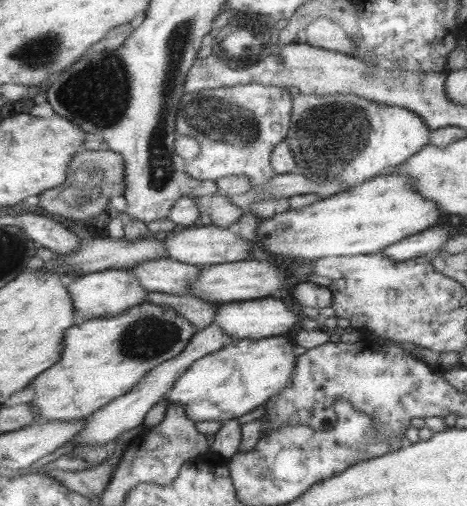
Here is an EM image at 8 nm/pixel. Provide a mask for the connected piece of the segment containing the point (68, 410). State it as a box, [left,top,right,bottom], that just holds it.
[32,301,199,421]

